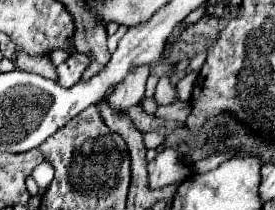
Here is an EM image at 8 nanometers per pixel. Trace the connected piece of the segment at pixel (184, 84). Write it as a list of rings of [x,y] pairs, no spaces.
[[[191,71],[191,73],[187,73],[187,75],[177,83],[177,101],[189,101],[189,99],[191,99],[191,89],[193,89],[195,77],[197,77],[197,73]]]

